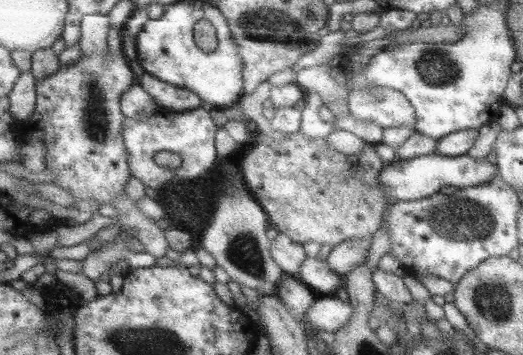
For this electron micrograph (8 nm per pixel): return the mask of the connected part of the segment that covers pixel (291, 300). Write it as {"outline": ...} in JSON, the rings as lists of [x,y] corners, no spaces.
{"outline":[[[285,273],[279,278],[276,296],[299,322],[301,322],[301,317],[305,315],[305,311],[311,307],[311,303],[319,297],[315,291],[312,291],[299,278]]]}

